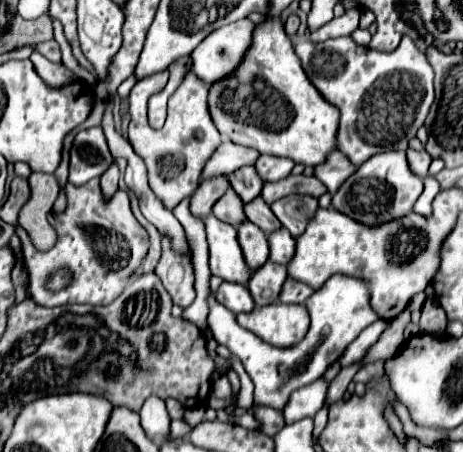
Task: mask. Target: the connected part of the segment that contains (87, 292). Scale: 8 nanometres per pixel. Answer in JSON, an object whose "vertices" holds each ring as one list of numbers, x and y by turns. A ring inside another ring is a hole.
{"vertices":[[98,179,88,181,86,185,66,185,68,207,60,215,50,215,50,225,56,229,56,243,48,251,40,251,32,245,26,229,18,227,16,233,22,241,22,253,26,271,30,275,28,293,30,297,44,307,68,305,68,303,88,303,88,305,108,305,114,301,126,287,128,279,142,265,142,259,148,253,148,233,136,221,130,211,130,199,126,191,118,189,112,201,102,199],[58,269,68,269,72,273,72,281,60,289,48,289,50,277]]}

